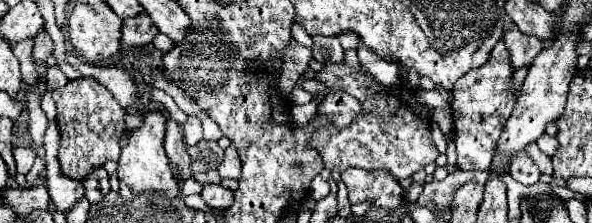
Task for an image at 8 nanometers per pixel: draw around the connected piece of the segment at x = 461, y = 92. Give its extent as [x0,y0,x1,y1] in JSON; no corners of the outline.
[452,40,516,170]

